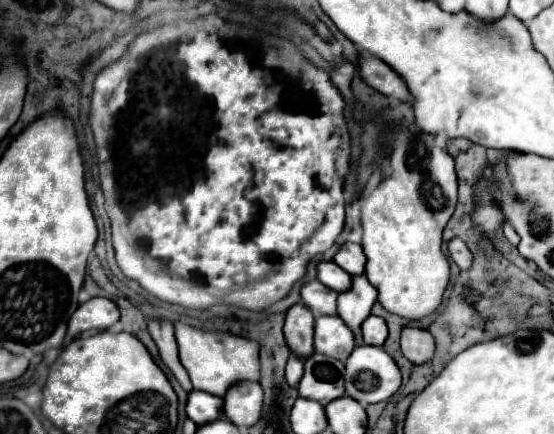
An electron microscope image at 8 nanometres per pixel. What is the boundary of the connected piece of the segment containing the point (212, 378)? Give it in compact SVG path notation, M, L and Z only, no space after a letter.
M175 322L175 338L179 344L179 360L185 366L195 390L203 390L223 398L231 382L259 380L259 344L257 342L237 336L233 332L211 332L211 330L191 328L183 322Z

